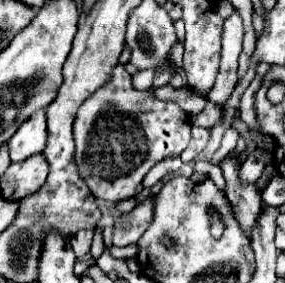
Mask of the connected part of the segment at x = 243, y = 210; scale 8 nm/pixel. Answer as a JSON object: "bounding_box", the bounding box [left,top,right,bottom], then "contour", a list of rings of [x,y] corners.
{"bounding_box":[221,158,261,238],"contour":[[[225,158],[221,164],[225,180],[227,180],[227,188],[225,188],[225,196],[231,204],[233,216],[239,222],[241,230],[245,232],[247,238],[251,238],[253,228],[259,220],[261,214],[261,196],[259,190],[255,188],[255,184],[239,184],[237,180],[237,172],[239,172],[239,158]]]}

